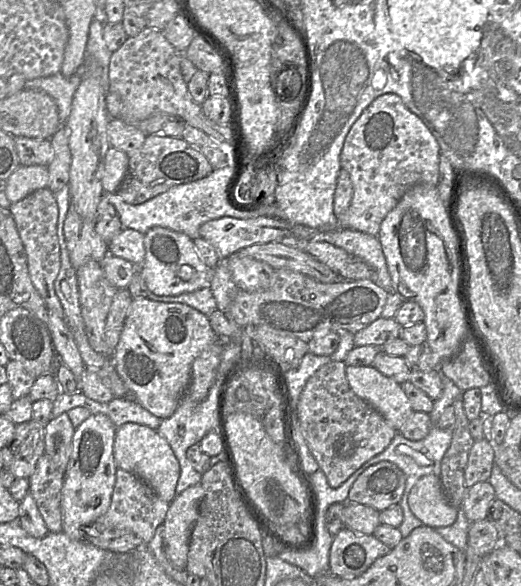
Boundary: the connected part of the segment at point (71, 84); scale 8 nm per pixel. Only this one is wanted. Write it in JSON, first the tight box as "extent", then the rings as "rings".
{"extent":[24,72,80,123],"rings":[[[59,72],[55,75],[27,80],[24,88],[42,90],[50,95],[57,104],[61,122],[65,123],[71,112],[73,96],[80,82],[80,73],[65,77]]]}

